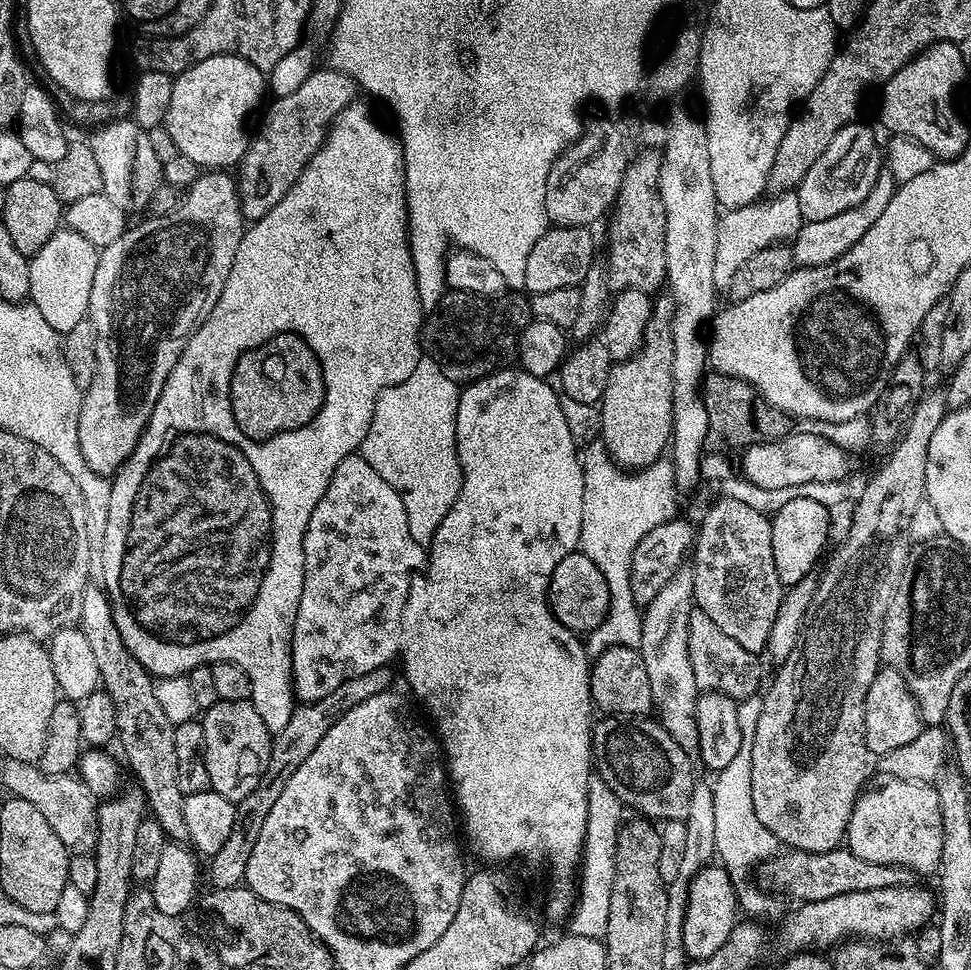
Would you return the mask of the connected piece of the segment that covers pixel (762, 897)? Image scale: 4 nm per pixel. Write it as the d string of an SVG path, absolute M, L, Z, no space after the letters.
M763 695L748 696L737 703L739 729L742 732L741 745L738 754L729 763L726 769L715 773L710 787L714 798L714 846L719 863L732 877L736 885L736 898L738 908L745 917L760 918L756 916L768 916L775 910L776 904L773 897L767 891L755 888L752 884L742 884L743 880L751 874L752 868L760 863L771 861L777 855L778 841L762 822L758 822L758 814L754 814L754 798L750 794L750 750L754 746L754 730L758 726L758 717L762 715L764 705Z

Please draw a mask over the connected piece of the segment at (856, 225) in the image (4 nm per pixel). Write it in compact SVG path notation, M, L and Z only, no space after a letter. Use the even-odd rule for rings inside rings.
M887 170L881 171L870 194L858 206L844 210L842 214L834 214L834 218L822 218L801 223L797 227L796 238L790 246L793 261L799 267L820 267L832 264L846 250L853 248L858 242L858 238L862 238L862 234L866 234L866 230L870 230L870 226L874 226L874 222L878 222L882 210L886 210L890 198L894 198L897 187L897 182L892 175Z

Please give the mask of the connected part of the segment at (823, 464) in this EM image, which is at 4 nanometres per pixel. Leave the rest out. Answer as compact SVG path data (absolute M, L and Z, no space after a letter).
M809 430L793 431L780 440L768 444L751 444L743 449L744 471L742 476L754 486L766 490L782 486L801 486L803 483L837 483L848 472L849 453L824 436L816 436Z

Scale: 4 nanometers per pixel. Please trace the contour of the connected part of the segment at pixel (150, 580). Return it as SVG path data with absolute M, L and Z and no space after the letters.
M361 102L347 104L342 111L332 120L332 127L328 129L328 137L324 144L310 158L310 162L302 170L302 174L290 186L290 190L270 210L261 220L255 221L245 231L244 237L240 239L238 254L234 254L234 266L230 266L230 278L218 298L218 302L212 307L210 315L205 316L202 323L192 333L188 340L184 353L178 358L174 370L170 370L170 378L166 378L166 386L150 414L148 424L144 427L144 435L134 446L130 458L111 477L112 489L110 490L110 519L106 522L106 546L103 547L103 565L105 566L105 582L109 602L112 604L114 623L118 626L118 631L122 640L134 656L142 664L148 673L153 677L183 677L190 670L198 666L217 664L219 660L225 660L231 664L242 666L250 678L252 687L252 704L262 714L262 722L266 722L268 731L275 734L290 722L292 711L298 706L296 693L292 691L292 631L294 622L298 614L298 602L302 602L302 586L304 585L304 535L306 526L310 522L310 514L314 506L318 506L318 498L326 494L326 486L330 486L330 478L334 478L334 470L338 470L338 462L342 458L353 455L359 449L360 443L366 438L366 430L370 430L370 422L374 418L374 406L376 399L380 396L381 390L388 388L391 384L406 382L418 366L422 358L422 325L426 319L426 310L420 305L418 290L416 289L416 279L414 278L414 262L412 261L412 251L408 245L408 194L404 186L404 146L395 135L392 136L384 128L376 125L374 117L368 113L368 108Z

